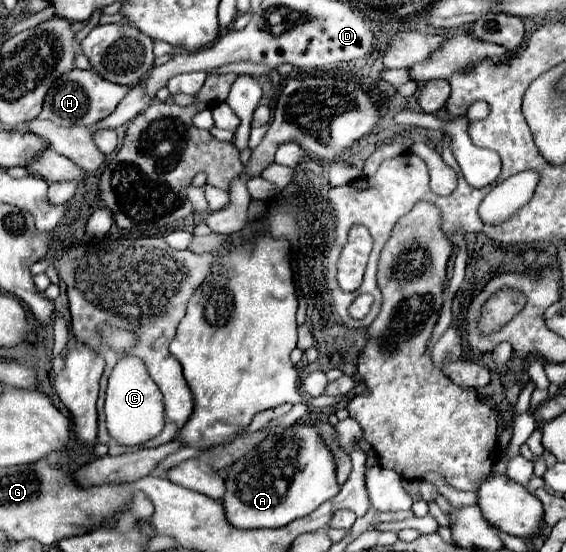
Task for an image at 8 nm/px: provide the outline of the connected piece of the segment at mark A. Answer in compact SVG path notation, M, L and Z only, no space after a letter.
M295 423L291 427L281 429L275 435L267 435L257 447L253 447L233 467L227 469L225 497L221 499L225 519L231 527L237 529L273 529L283 527L295 519L301 519L341 491L335 469L337 465L329 455L329 447L325 447L319 431L313 425Z

